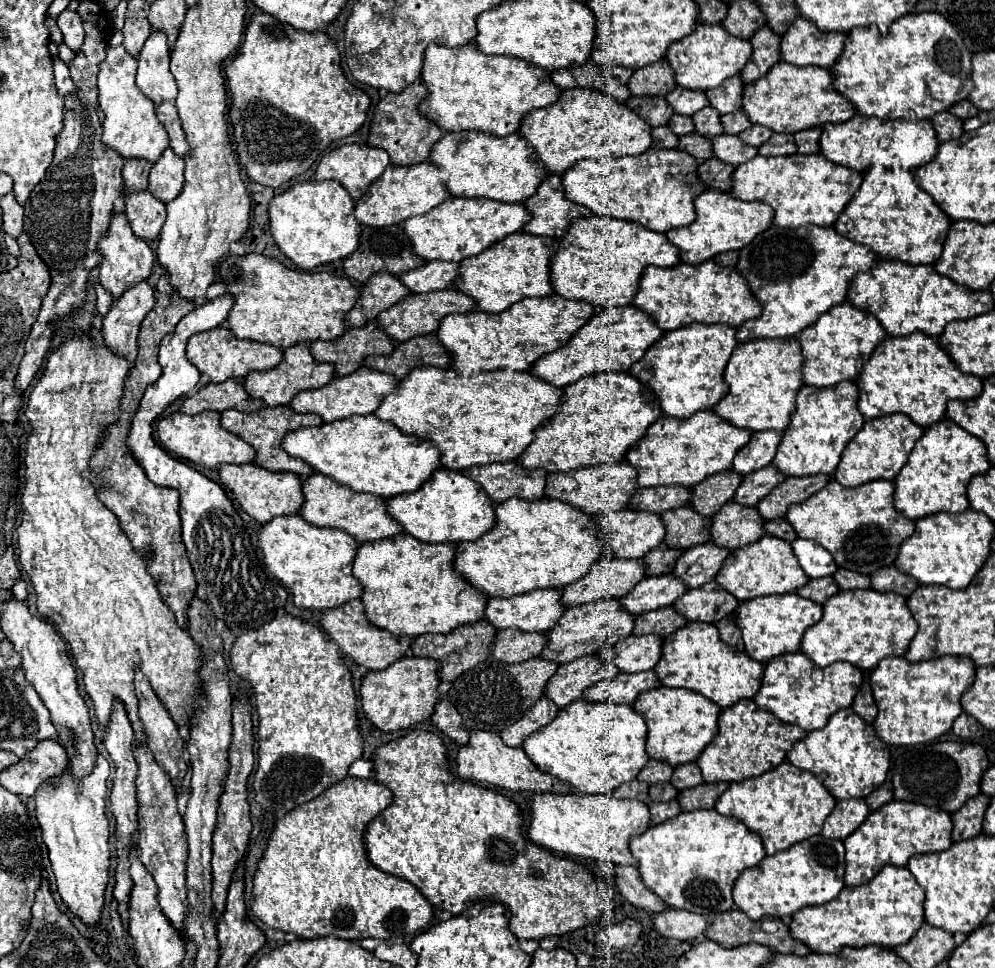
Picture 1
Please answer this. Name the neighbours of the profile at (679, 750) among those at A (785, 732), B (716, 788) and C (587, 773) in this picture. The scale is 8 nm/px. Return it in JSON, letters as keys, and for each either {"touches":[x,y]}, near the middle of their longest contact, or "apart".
{"A":{"touches":[713,737]},"B":"apart","C":{"touches":[646,729]}}

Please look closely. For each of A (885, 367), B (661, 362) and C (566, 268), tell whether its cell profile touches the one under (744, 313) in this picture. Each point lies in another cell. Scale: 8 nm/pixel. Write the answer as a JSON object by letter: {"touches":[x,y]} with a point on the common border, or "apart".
{"A":"apart","B":{"touches":[701,323]},"C":{"touches":[642,272]}}

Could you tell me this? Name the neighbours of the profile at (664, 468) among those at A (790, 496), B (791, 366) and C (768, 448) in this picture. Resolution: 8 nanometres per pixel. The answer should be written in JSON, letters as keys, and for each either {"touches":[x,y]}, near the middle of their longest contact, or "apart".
{"A":"apart","B":{"touches":[730,422]},"C":{"touches":[740,449]}}

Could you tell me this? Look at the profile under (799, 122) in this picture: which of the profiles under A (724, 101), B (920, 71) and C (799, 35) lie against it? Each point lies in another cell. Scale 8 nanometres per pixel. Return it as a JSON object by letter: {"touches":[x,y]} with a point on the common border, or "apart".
{"A":{"touches":[741,95]},"B":{"touches":[840,92]},"C":{"touches":[804,65]}}

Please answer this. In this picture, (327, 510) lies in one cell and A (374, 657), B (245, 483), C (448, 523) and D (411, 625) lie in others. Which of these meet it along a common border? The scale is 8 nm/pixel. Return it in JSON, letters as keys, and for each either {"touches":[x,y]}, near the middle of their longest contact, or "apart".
{"A":"apart","B":{"touches":[303,498]},"C":{"touches":[392,517]},"D":{"touches":[382,538]}}

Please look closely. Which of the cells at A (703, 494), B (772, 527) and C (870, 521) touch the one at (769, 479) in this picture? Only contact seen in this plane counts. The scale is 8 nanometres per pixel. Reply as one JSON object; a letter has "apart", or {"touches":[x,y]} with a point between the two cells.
{"A":{"touches":[736,488]},"B":"apart","C":"apart"}

